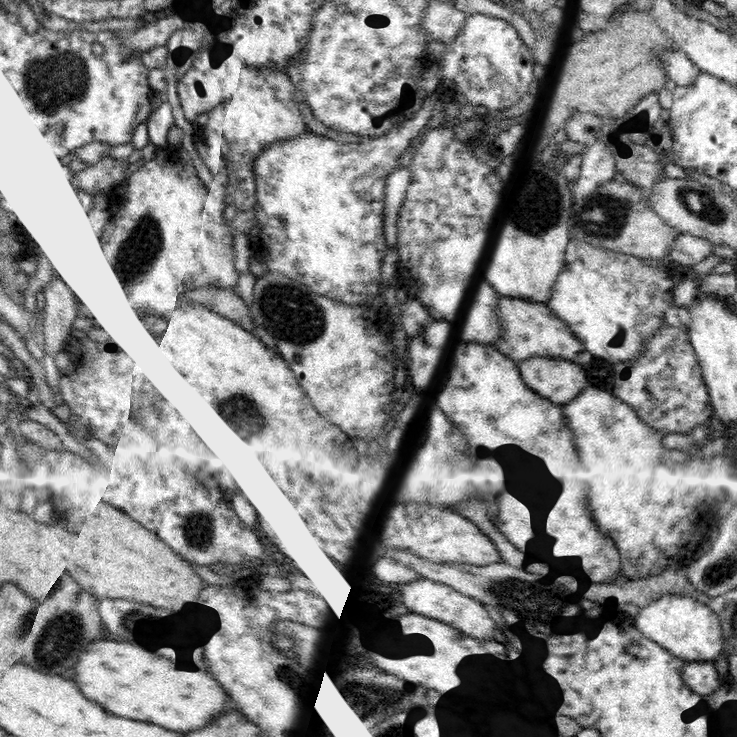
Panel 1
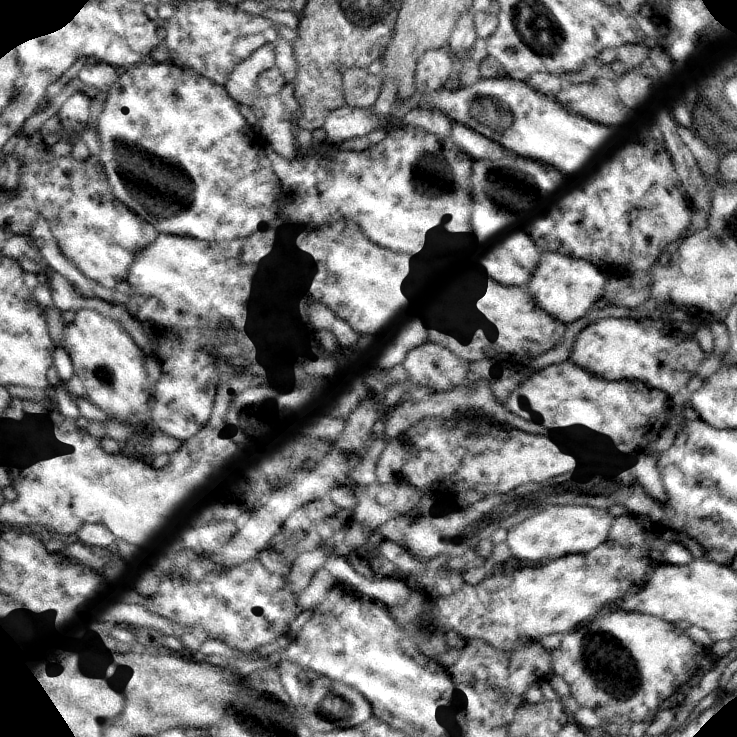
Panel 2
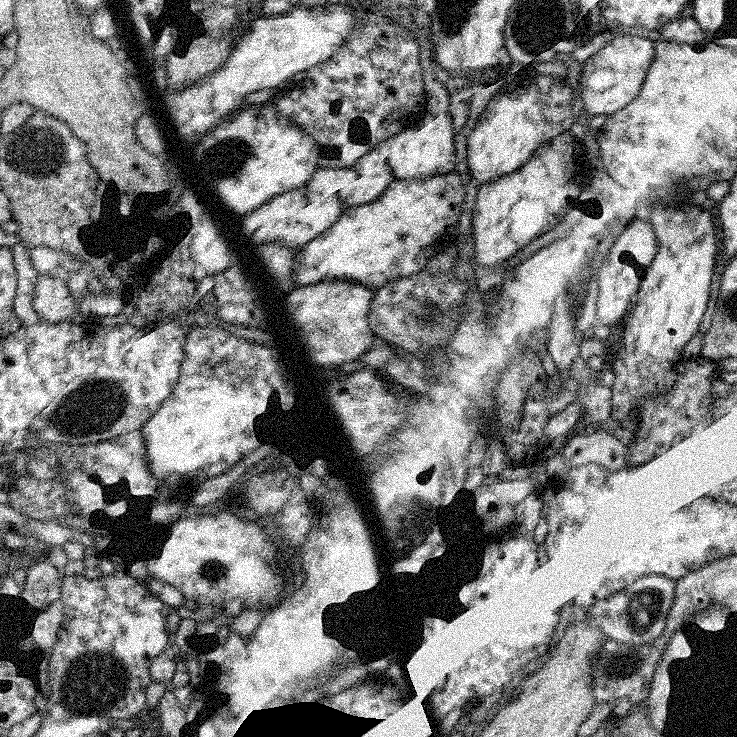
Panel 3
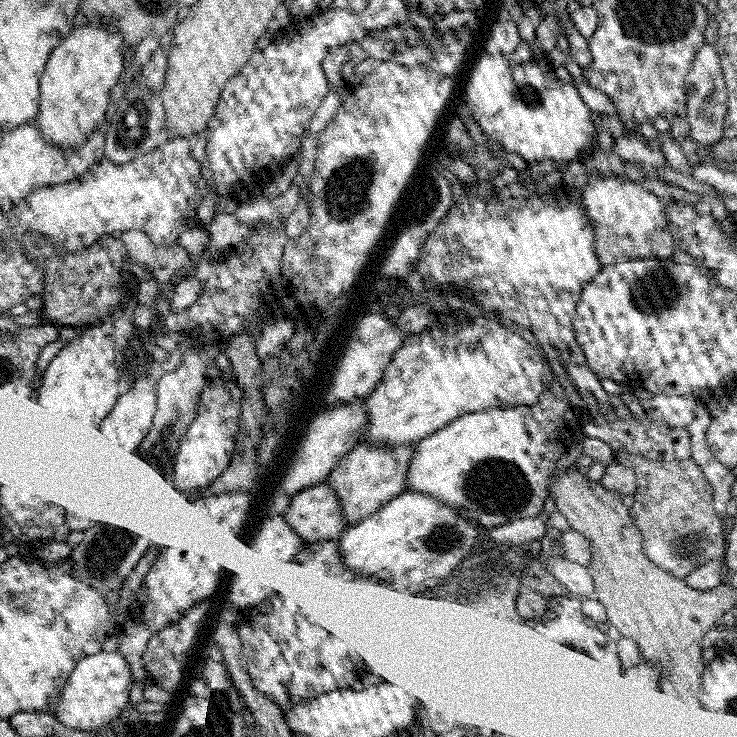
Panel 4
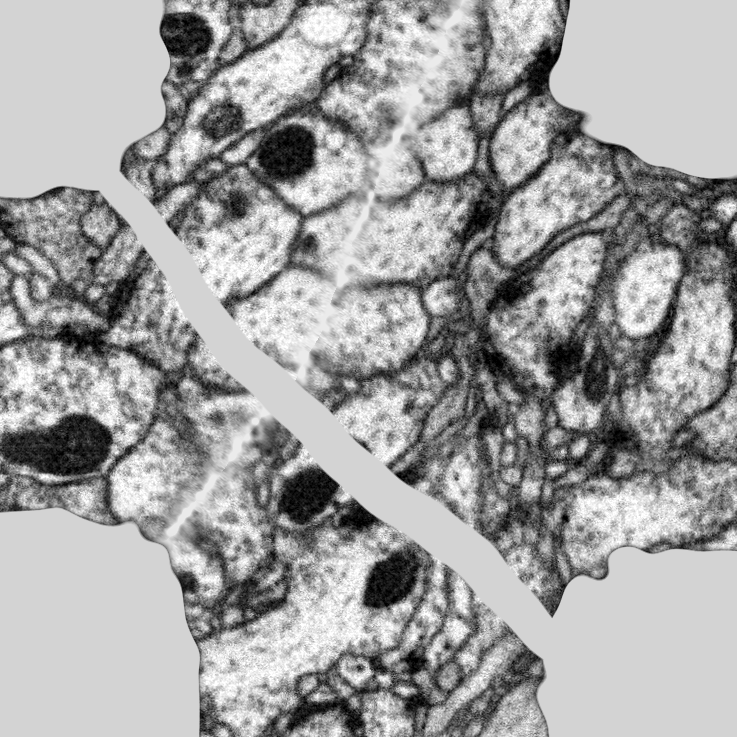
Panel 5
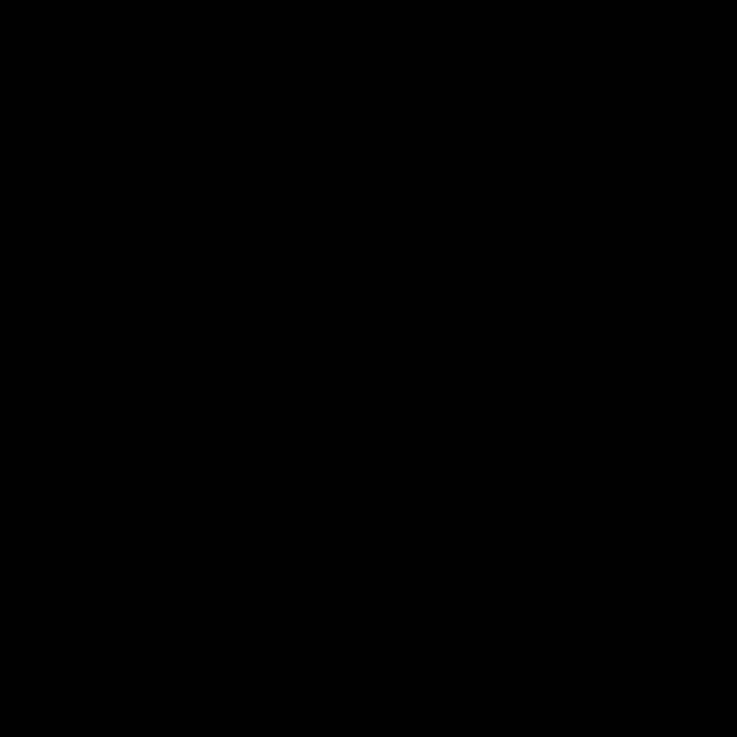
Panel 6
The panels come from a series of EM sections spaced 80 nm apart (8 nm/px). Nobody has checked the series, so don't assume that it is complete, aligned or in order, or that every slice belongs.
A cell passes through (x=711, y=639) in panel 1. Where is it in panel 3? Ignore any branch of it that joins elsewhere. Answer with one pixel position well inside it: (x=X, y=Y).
(x=612, y=78)

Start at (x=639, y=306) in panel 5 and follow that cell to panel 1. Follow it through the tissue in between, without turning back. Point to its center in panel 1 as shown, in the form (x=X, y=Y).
(x=438, y=602)

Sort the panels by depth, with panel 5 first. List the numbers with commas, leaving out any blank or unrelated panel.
5, 2, 3, 4, 1

